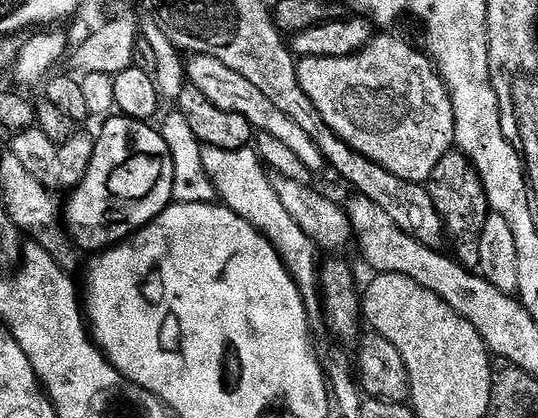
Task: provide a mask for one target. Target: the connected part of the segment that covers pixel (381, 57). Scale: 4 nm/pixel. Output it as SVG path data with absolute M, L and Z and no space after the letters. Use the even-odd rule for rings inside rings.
M379 33L372 38L366 47L347 57L309 57L299 59L296 75L299 78L300 88L305 91L305 96L316 107L325 125L333 133L344 140L352 150L373 162L383 164L389 173L407 182L426 184L431 178L433 169L441 157L445 157L452 150L455 138L455 118L451 94L443 83L435 64L422 50L410 47L403 39L394 39L391 33ZM388 87L395 91L395 99L387 103L392 111L391 119L379 119L379 90Z

